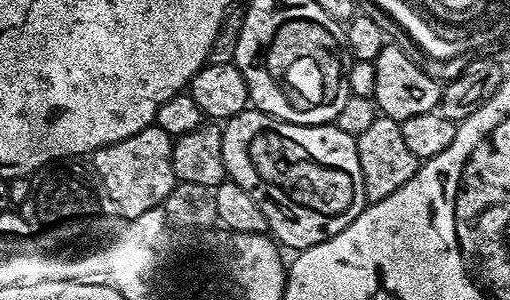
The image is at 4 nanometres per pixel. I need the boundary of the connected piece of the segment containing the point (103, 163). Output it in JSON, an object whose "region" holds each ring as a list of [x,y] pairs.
{"region":[[[153,124],[128,139],[120,139],[120,143],[98,149],[92,155],[92,169],[106,192],[106,198],[127,222],[161,205],[174,190],[176,178],[172,171],[173,146],[174,142],[168,134]]]}

